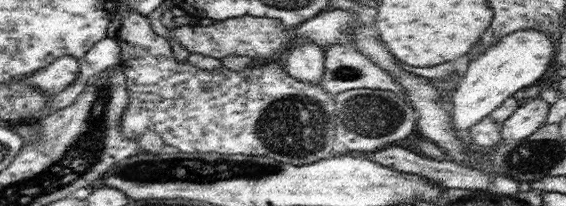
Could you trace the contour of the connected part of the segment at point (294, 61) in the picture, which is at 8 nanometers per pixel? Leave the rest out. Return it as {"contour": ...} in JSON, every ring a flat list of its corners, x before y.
{"contour":[[296,41,280,62,290,76,318,86,325,71,325,50,315,42]]}

